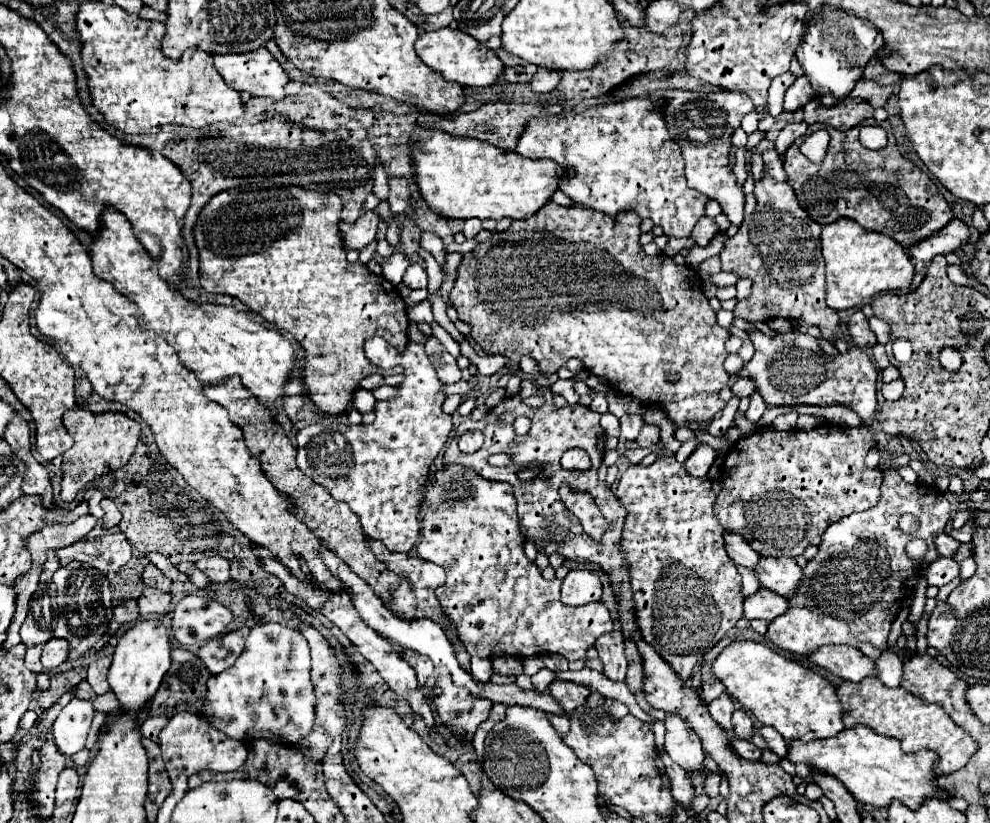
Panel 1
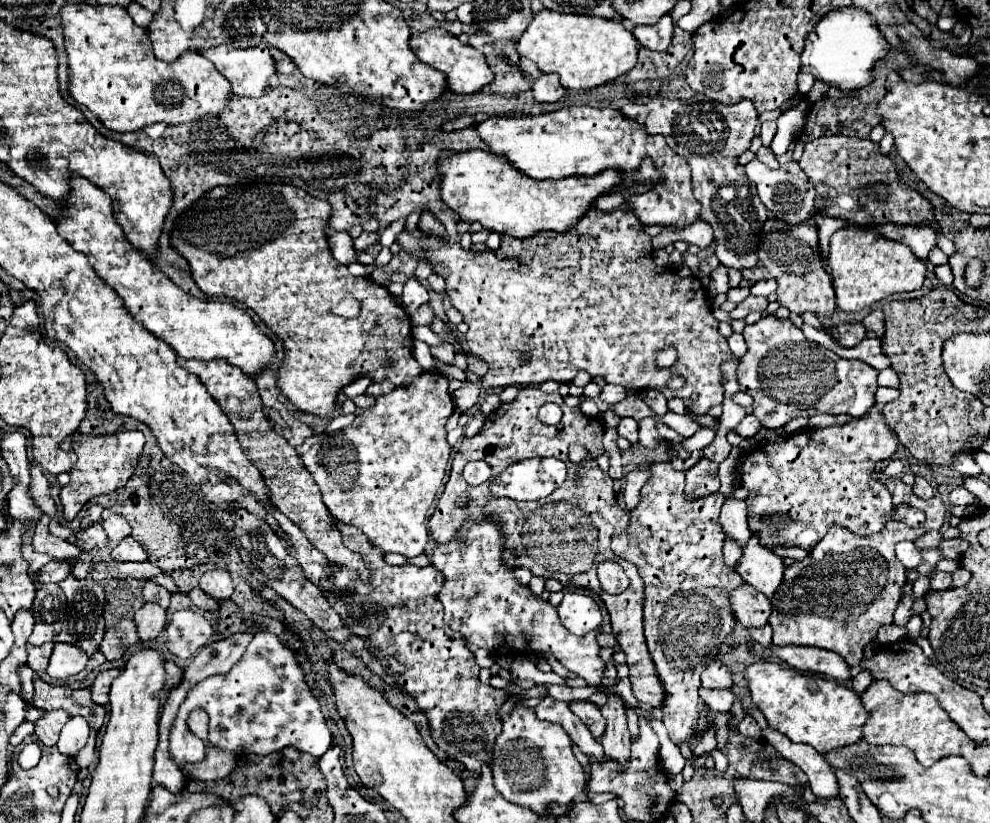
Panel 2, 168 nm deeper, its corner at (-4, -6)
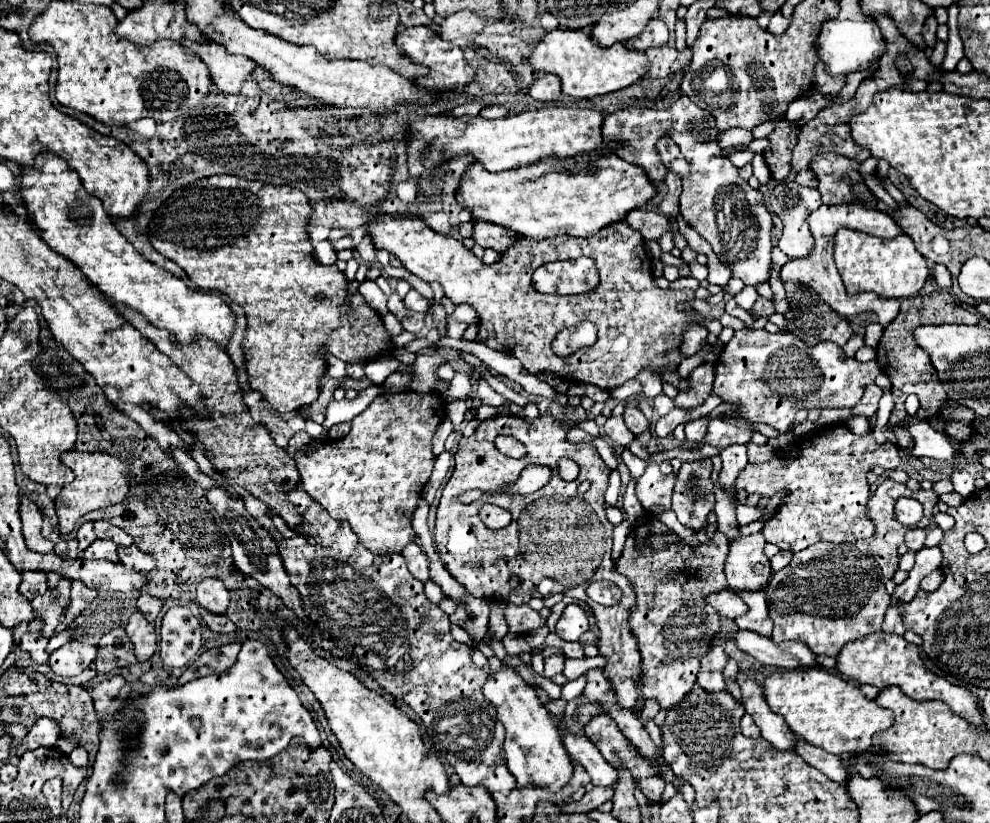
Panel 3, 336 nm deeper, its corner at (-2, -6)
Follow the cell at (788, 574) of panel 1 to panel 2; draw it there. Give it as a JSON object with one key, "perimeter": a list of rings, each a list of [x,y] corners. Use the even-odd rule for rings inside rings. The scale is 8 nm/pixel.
{"perimeter":[[[751,537],[751,543],[743,549],[743,557],[739,561],[737,573],[743,577],[745,583],[753,585],[759,593],[767,595],[769,599],[783,583],[785,563],[779,555],[775,555],[771,549],[759,545],[757,537]]]}

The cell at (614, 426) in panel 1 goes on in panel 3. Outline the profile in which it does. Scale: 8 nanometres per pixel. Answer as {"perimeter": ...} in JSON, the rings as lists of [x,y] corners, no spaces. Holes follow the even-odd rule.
{"perimeter":[[[625,449],[625,451],[623,451],[621,459],[623,459],[623,463],[629,467],[629,471],[631,471],[631,477],[633,477],[633,479],[639,479],[639,477],[645,473],[645,461],[643,461],[643,459],[639,459],[639,457],[635,457],[629,449]]]}

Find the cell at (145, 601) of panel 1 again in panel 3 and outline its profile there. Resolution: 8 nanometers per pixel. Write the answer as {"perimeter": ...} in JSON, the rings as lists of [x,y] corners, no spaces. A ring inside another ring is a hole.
{"perimeter":[[[135,611],[129,619],[129,623],[125,625],[125,633],[129,635],[131,643],[133,643],[133,651],[137,661],[147,661],[155,649],[157,649],[157,637],[155,637],[155,629],[153,625],[149,625],[149,621]]]}

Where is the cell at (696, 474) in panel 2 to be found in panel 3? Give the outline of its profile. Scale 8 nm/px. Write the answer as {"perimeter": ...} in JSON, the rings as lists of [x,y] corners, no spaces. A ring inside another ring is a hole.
{"perimeter":[[[711,459],[685,461],[677,473],[671,509],[677,513],[679,523],[691,531],[707,527],[707,515],[715,505],[711,469]]]}

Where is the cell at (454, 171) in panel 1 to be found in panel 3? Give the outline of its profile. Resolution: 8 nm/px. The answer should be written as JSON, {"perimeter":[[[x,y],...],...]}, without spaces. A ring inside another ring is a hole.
{"perimeter":[[[583,153],[577,155],[577,159],[563,159],[563,171],[555,171],[555,159],[545,157],[529,167],[517,167],[513,171],[501,171],[497,175],[485,171],[481,163],[473,163],[469,171],[463,175],[457,199],[467,209],[473,211],[475,219],[485,219],[497,225],[503,225],[507,229],[513,229],[527,239],[549,239],[557,235],[571,235],[571,237],[589,237],[595,235],[599,229],[613,225],[617,221],[623,221],[629,211],[643,207],[649,199],[657,195],[657,187],[651,183],[647,173],[633,163],[621,161],[617,155],[597,155]]]}

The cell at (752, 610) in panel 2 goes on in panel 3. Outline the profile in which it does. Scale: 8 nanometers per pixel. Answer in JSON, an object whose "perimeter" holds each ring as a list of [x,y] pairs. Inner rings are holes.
{"perimeter":[[[719,591],[719,593],[711,593],[705,597],[705,603],[709,603],[719,615],[725,615],[725,617],[741,617],[747,607],[745,603],[741,603],[741,597],[739,595],[733,595],[733,591]]]}

